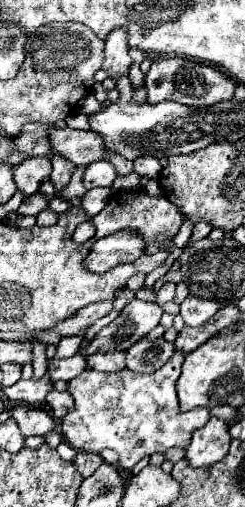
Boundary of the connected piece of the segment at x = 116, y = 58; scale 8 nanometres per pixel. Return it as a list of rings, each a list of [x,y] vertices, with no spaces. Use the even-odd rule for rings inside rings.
[[[115,28],[113,32],[109,32],[109,38],[105,38],[105,64],[103,64],[103,68],[109,72],[111,78],[115,78],[115,74],[129,72],[129,66],[133,60],[129,58],[127,50],[129,50],[127,30]]]

